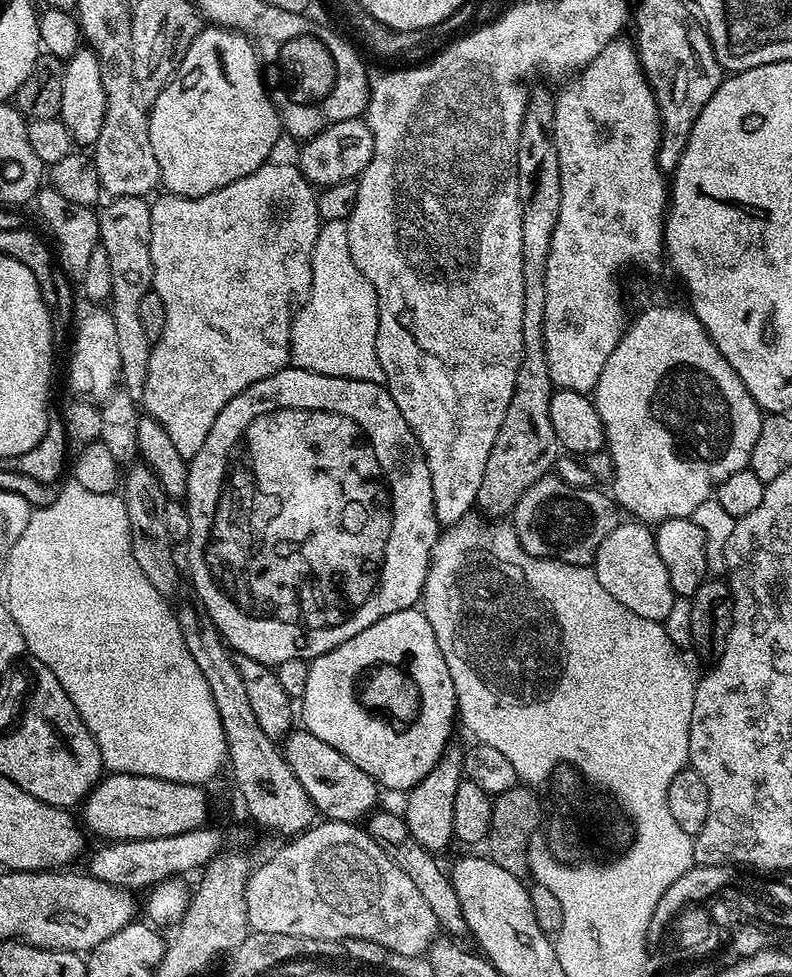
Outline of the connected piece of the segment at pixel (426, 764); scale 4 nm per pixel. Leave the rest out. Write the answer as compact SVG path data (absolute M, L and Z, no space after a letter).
M419 607L386 614L374 626L366 626L362 634L354 634L334 650L316 657L308 665L306 690L298 704L303 727L314 738L322 738L326 746L334 746L338 754L350 758L358 770L375 780L381 789L409 790L434 770L444 749L453 739L452 723L458 720L454 678L446 670L446 658L438 650L434 630Z

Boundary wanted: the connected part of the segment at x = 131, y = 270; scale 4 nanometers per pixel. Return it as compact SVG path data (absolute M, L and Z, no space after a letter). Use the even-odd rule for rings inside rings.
M120 196L111 199L108 206L99 211L100 247L106 250L110 265L110 311L114 318L120 353L120 380L124 391L134 401L144 398L146 371L152 353L152 341L143 331L139 320L139 303L142 295L151 291L153 262L150 261L150 214L151 205L145 197Z

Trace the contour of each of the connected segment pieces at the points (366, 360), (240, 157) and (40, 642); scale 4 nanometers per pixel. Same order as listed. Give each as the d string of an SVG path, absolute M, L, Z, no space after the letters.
M347 220L323 221L312 251L312 289L292 317L288 358L293 368L334 378L384 384L386 377L376 353L380 307L374 286L350 258Z
M215 26L205 27L190 42L190 50L184 52L180 59L180 66L176 69L175 76L169 80L167 86L158 93L151 101L148 112L148 133L150 134L150 146L154 146L154 158L158 158L158 170L160 171L160 184L163 185L171 195L174 196L205 196L214 194L222 186L230 186L230 182L238 182L238 178L246 178L246 174L254 174L263 164L269 163L272 151L276 143L282 137L280 127L280 116L272 104L267 87L262 79L262 65L260 57L257 56L253 41L247 35L237 34L230 28L217 28Z
M68 482L65 488L57 491L54 502L45 508L37 508L32 513L30 522L26 522L26 530L22 530L22 538L14 542L8 555L6 565L8 577L4 580L4 592L10 618L18 626L24 639L27 655L33 656L36 664L46 666L62 682L62 690L70 694L70 702L74 702L74 710L82 718L86 730L94 738L100 751L104 768L109 773L138 774L146 778L162 778L179 784L207 785L207 780L212 780L220 772L220 767L225 767L228 755L228 743L224 737L224 727L218 714L218 706L214 706L214 698L210 694L210 686L206 686L206 678L202 678L202 670L198 670L194 658L190 658L190 650L186 650L186 642L182 642L182 630L176 621L173 605L146 579L146 574L134 562L132 553L132 535L130 534L130 518L126 514L123 495L111 492L110 494L93 494Z

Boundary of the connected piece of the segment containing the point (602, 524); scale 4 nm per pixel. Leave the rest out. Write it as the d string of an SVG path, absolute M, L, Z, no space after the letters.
M556 474L538 478L538 482L518 498L510 517L520 545L530 554L547 560L591 565L598 546L606 542L606 534L610 534L618 523L615 499L607 491L599 492L598 489L596 486L575 488L565 484Z

